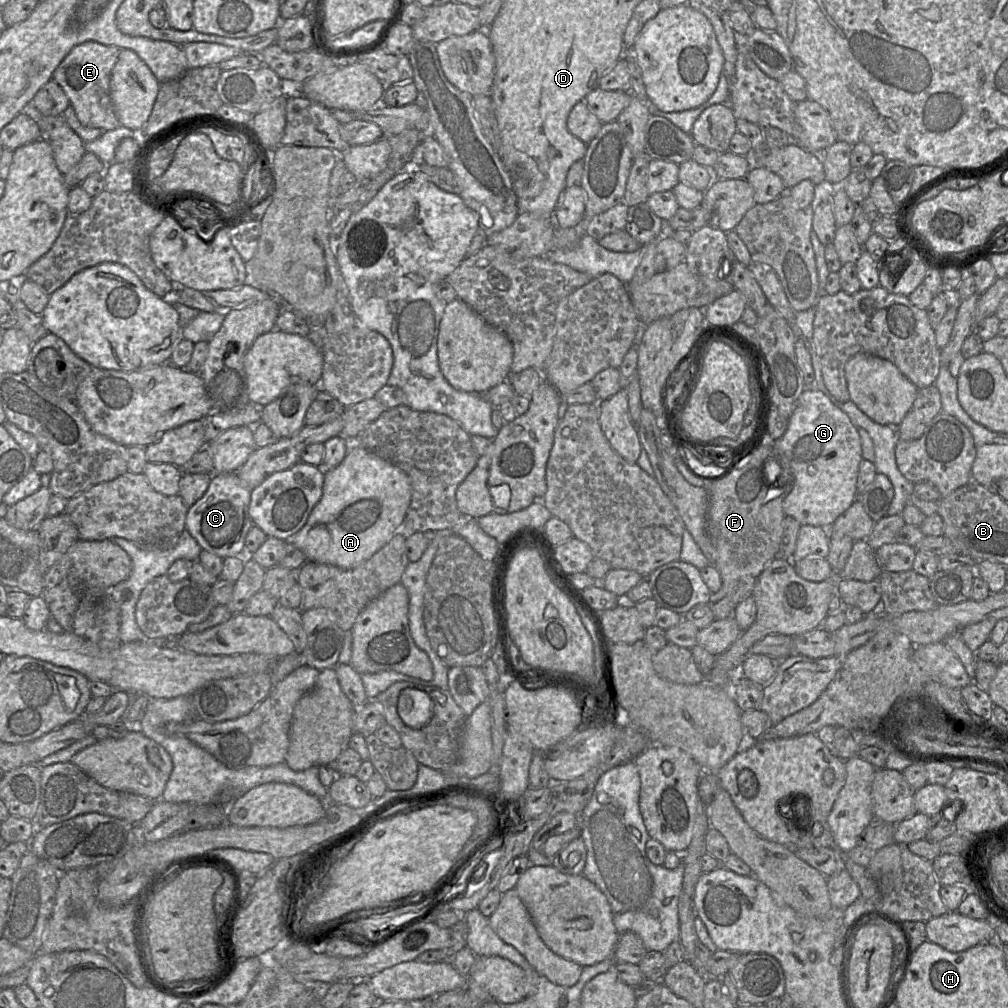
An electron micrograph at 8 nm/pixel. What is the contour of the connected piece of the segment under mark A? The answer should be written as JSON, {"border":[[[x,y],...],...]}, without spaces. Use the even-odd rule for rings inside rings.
{"border":[[[356,443],[335,468],[325,470],[322,497],[306,524],[286,539],[301,550],[307,562],[353,569],[372,557],[402,529],[411,502],[408,475]]]}

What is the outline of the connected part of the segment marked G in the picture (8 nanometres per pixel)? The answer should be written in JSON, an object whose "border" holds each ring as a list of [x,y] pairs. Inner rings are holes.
{"border":[[[804,390],[799,397],[797,406],[793,411],[792,415],[788,419],[788,428],[786,432],[776,441],[771,441],[772,443],[772,458],[776,464],[776,474],[778,475],[779,481],[783,484],[787,479],[790,478],[790,475],[793,476],[793,488],[790,493],[785,497],[783,501],[783,511],[786,516],[791,516],[795,518],[801,525],[812,525],[819,526],[822,528],[830,528],[834,521],[843,514],[852,503],[858,498],[856,483],[858,478],[859,464],[862,457],[862,447],[861,440],[858,433],[858,428],[855,427],[850,421],[848,415],[843,412],[839,407],[837,407],[830,398],[825,395],[820,390]]]}

